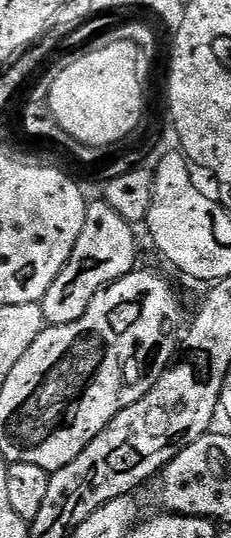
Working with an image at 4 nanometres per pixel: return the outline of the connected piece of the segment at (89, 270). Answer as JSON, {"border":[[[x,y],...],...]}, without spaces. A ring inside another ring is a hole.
{"border":[[[104,201],[87,202],[84,229],[56,281],[44,293],[42,298],[42,312],[47,324],[52,327],[68,325],[84,317],[88,305],[92,305],[92,297],[109,285],[115,283],[120,277],[135,270],[138,259],[138,243],[134,240],[135,228],[127,219],[120,217],[112,205]]]}

